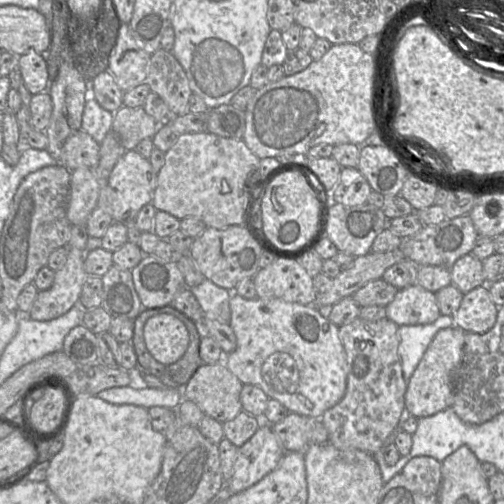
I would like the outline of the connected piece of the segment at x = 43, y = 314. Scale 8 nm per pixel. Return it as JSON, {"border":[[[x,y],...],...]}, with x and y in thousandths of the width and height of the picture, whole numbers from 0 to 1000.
{"border":[[[135,490],[131,520],[109,540],[101,569],[75,577],[58,619],[62,633],[71,637],[111,633],[155,601],[173,548],[167,534],[169,500]]]}

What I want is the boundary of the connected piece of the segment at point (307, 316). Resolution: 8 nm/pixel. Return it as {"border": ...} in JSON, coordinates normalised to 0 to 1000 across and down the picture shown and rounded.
{"border":[[[468,581],[456,591],[458,635],[454,645],[462,653],[470,687],[454,702],[446,702],[444,720],[450,730],[482,760],[512,766],[534,788],[546,792],[569,810],[573,817],[607,825],[615,831],[635,831],[651,812],[665,806],[685,784],[688,766],[688,712],[685,694],[673,669],[673,649],[651,631],[643,631],[623,605],[599,605],[587,599],[569,599],[550,591],[486,593]]]}

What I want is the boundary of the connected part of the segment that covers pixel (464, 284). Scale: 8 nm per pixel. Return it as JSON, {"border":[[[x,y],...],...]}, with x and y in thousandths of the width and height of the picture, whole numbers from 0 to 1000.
{"border":[[[937,502],[913,510],[893,532],[895,560],[917,581],[927,581],[954,565],[964,565],[958,518]]]}

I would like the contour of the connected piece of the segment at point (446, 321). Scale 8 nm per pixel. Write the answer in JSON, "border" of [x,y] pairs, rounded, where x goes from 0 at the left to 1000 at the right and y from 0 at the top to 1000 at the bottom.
{"border":[[[873,625],[855,643],[800,645],[792,649],[790,700],[796,714],[802,752],[810,758],[843,696],[865,663],[883,651],[901,647],[895,625]]]}

